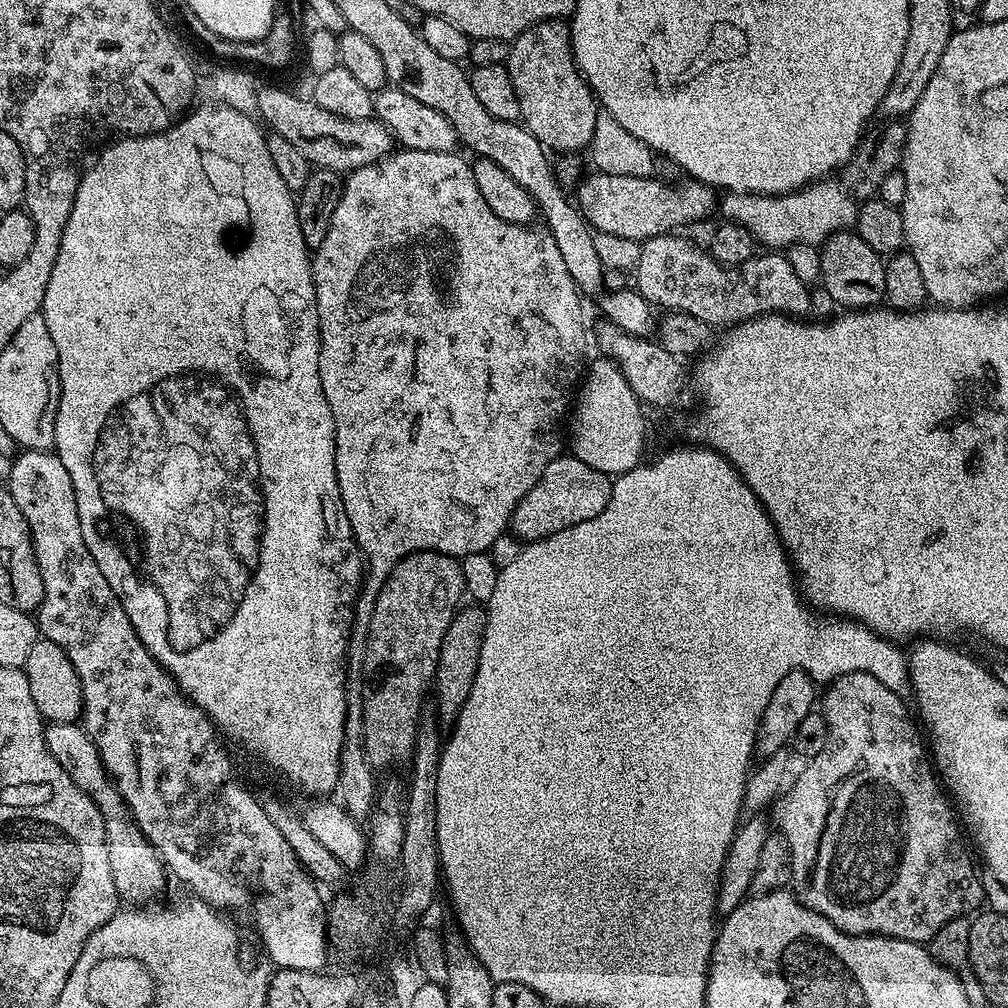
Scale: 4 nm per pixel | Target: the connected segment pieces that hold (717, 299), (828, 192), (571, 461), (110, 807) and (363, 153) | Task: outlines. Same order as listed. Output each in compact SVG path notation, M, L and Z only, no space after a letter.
M680 234L652 236L640 245L641 257L638 258L634 269L634 288L657 309L684 312L687 316L693 316L713 326L741 324L742 321L752 320L755 316L783 314L793 318L804 318L809 315L812 306L809 285L804 284L795 274L787 255L764 254L768 256L763 256L763 254L757 254L746 262L742 262L742 266L723 268L712 257L711 251L704 249L703 252L698 245L691 244L690 241L683 240L682 237L676 235Z
M836 178L817 180L815 184L807 184L796 192L787 192L781 196L755 196L749 192L724 192L718 200L719 215L724 215L725 221L741 224L751 234L757 245L768 250L787 250L798 243L823 245L825 240L832 237L835 232L851 229L856 222L858 204L851 193L847 191Z
M561 454L538 478L538 482L528 491L526 498L518 502L512 512L511 531L521 536L521 541L541 540L550 534L558 534L558 530L566 530L570 526L578 526L578 522L586 522L589 518L598 518L602 510L606 510L606 502L610 502L612 480L606 473L586 466L571 454Z
M48 722L44 725L44 741L50 754L70 774L74 786L91 796L93 802L104 819L106 830L106 854L110 854L110 874L114 876L114 886L117 897L124 902L152 902L164 888L166 869L160 861L160 855L150 846L150 842L138 830L132 821L126 802L120 797L120 792L112 782L94 742L88 737L88 732L79 723Z
M273 86L269 92L261 93L263 111L258 116L273 133L286 138L295 149L300 150L310 165L347 174L357 172L362 166L376 164L393 151L394 137L379 120L342 118L338 114L330 114L330 110L322 110L322 106L318 106L315 100L304 96L295 96L284 88Z

